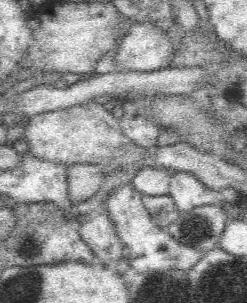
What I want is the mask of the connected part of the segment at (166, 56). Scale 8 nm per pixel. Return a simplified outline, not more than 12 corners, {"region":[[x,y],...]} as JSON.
{"region":[[133,23],[115,47],[117,71],[157,71],[175,47],[153,23]]}

